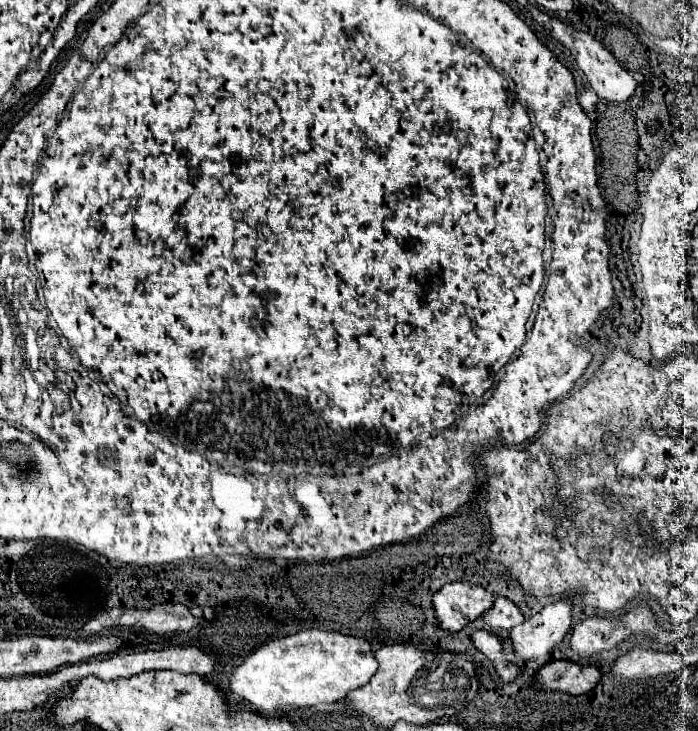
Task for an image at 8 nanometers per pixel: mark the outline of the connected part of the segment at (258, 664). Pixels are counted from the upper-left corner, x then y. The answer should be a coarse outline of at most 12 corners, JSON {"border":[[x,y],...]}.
{"border":[[301,630],[229,676],[245,710],[337,702],[369,682],[367,640]]}

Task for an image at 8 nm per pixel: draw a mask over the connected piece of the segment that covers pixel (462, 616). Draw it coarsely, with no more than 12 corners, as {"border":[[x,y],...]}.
{"border":[[467,582],[445,584],[433,596],[435,620],[459,632],[479,618],[493,594]]}

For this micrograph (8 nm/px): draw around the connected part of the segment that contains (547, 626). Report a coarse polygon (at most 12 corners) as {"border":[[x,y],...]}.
{"border":[[571,602],[547,604],[509,632],[521,662],[551,652],[571,630]]}

